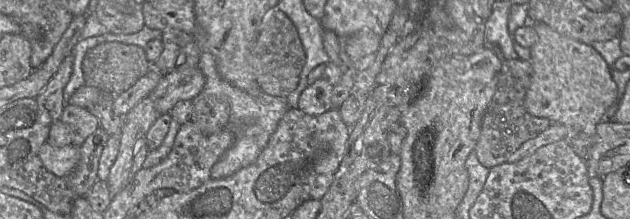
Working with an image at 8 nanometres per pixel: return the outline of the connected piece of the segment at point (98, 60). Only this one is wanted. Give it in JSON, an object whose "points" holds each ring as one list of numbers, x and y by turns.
{"points":[[107,42,86,53,82,63,82,72,85,85,117,96,132,87,152,66,147,59,145,49,135,45]]}

